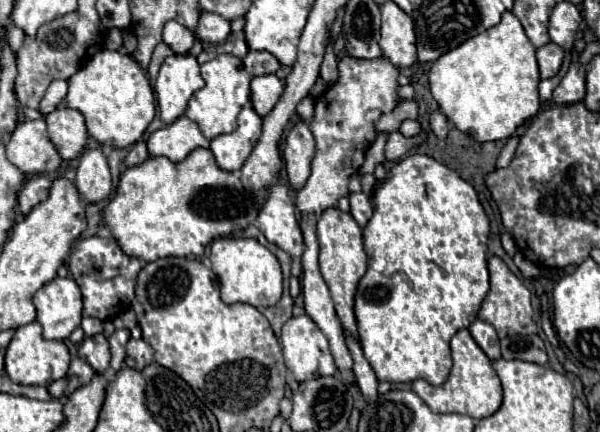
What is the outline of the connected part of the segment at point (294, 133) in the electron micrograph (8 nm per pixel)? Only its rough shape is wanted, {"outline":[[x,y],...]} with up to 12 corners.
{"outline":[[300,119],[288,131],[284,163],[300,189],[310,175],[316,141]]}

